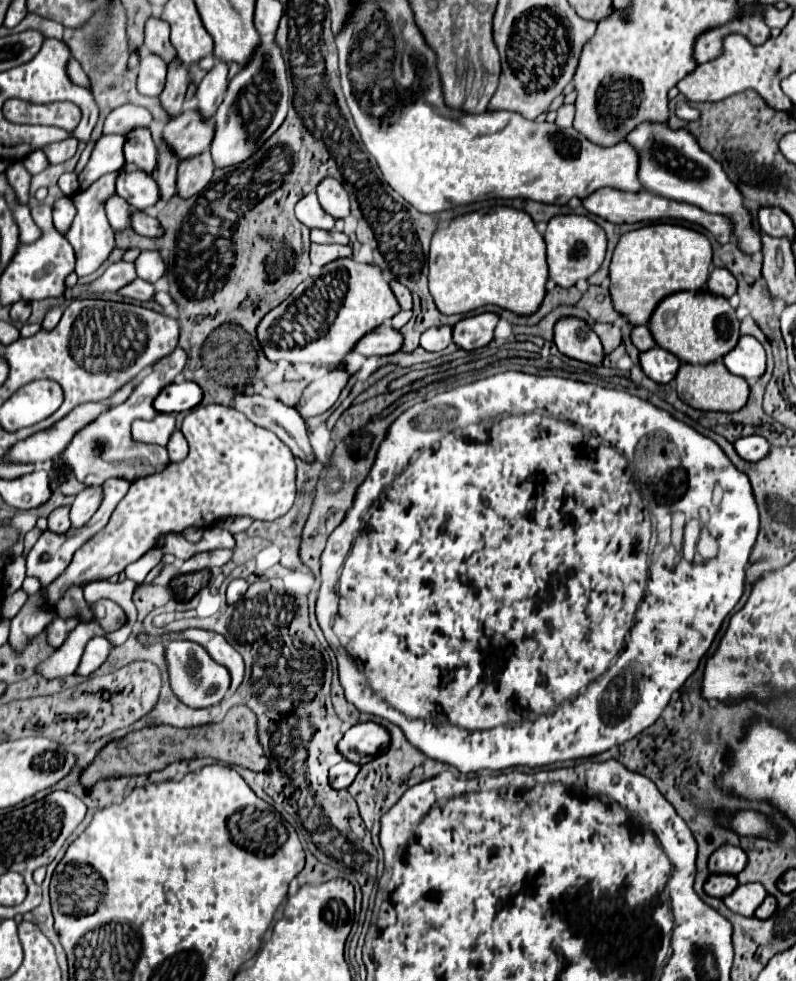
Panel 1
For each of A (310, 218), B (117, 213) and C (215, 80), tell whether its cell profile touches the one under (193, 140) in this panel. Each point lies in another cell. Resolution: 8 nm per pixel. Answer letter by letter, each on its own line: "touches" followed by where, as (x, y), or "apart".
A: apart
B: apart
C: touches (199, 116)

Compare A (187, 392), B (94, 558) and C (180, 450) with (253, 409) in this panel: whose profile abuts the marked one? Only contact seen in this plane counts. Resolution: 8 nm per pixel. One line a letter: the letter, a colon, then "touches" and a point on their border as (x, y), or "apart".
A: apart
B: touches (264, 427)
C: apart

